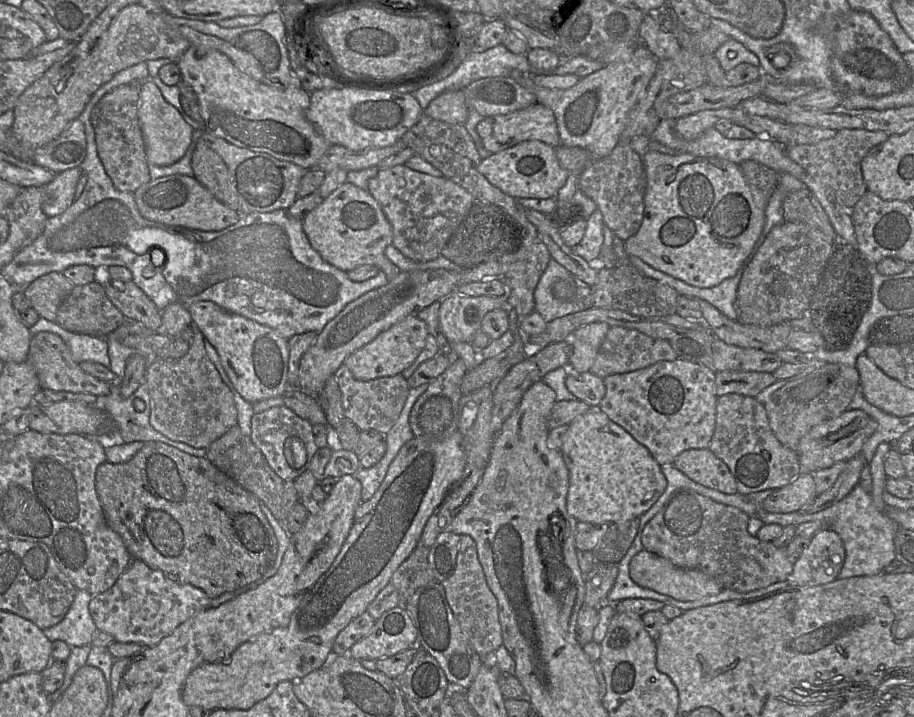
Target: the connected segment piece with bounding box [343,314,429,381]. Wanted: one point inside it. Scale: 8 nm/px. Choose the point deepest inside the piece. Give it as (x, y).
(395, 349)

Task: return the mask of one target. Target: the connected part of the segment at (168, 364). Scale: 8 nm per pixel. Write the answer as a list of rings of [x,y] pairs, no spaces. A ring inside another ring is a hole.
[[[195,329],[189,350],[179,359],[150,360],[146,369],[144,383],[150,396],[151,426],[167,438],[188,444],[194,448],[207,448],[212,442],[224,435],[231,427],[237,425],[237,409],[234,397],[224,383],[215,365],[205,350],[205,337]]]

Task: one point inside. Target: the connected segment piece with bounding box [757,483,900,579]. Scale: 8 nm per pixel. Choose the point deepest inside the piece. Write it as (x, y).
(868, 535)

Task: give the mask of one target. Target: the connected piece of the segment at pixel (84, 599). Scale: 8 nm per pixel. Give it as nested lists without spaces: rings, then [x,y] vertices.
[[[77,589],[64,618],[58,624],[43,630],[46,637],[51,642],[62,640],[71,648],[91,644],[98,632],[89,611],[92,597],[90,593]]]

